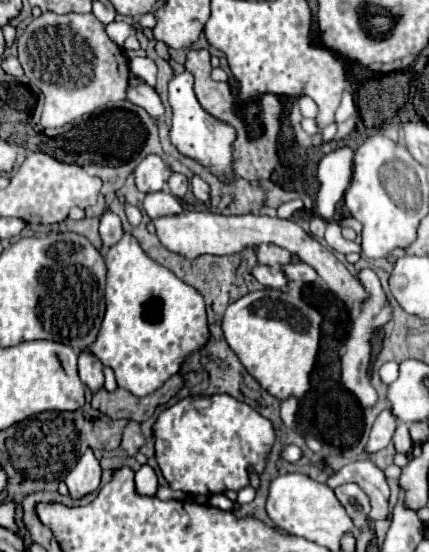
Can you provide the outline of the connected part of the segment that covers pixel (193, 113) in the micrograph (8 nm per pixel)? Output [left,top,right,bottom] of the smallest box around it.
[169,72,237,184]

